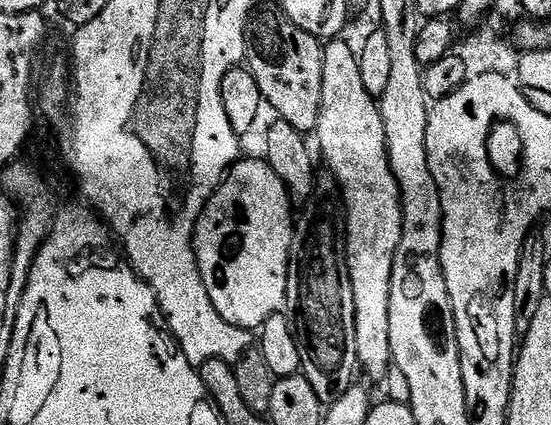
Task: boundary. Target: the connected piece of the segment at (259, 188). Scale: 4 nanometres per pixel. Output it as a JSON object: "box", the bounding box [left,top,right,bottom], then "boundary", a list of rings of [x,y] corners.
{"box":[194,159,294,331],"boundary":[[[241,159],[228,170],[198,219],[194,242],[196,262],[202,283],[206,283],[206,291],[210,291],[210,303],[214,303],[218,315],[222,315],[226,323],[249,331],[259,330],[271,316],[285,308],[288,300],[288,252],[292,249],[294,232],[293,198],[267,160],[259,160]]]}

